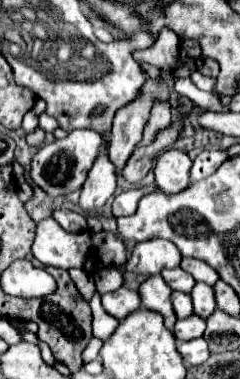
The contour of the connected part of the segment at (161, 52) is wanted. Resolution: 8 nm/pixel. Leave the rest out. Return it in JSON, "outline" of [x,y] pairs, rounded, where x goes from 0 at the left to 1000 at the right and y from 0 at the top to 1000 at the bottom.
{"outline":[[[700,69],[675,74],[658,84],[658,106],[633,127],[608,127],[608,132],[575,132],[558,137],[558,153],[567,158],[600,158],[600,164],[625,164],[658,179],[717,179],[733,169],[733,148],[750,137],[750,111],[742,111],[742,95],[725,90],[725,79],[708,79]]]}

